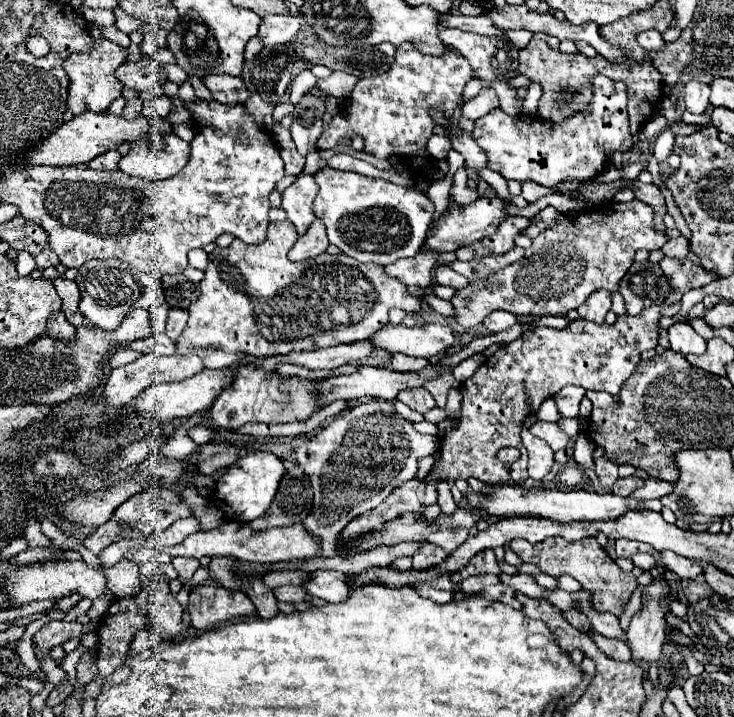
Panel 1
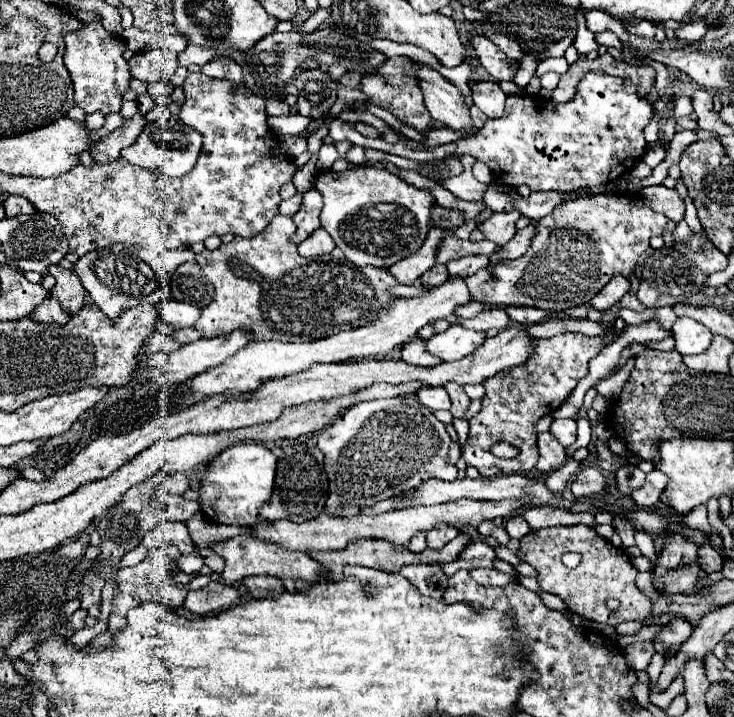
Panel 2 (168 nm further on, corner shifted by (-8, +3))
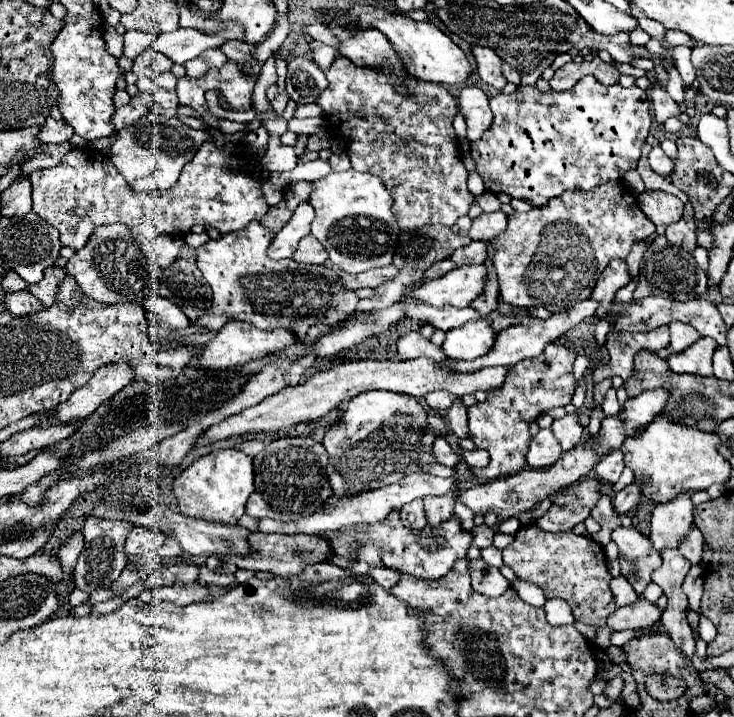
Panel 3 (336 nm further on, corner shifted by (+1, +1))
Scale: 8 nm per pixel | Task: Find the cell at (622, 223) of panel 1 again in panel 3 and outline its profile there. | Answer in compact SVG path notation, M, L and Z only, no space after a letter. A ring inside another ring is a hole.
M606 182L582 194L566 192L558 198L552 198L546 206L534 208L524 214L514 214L508 218L506 234L500 234L494 242L490 242L496 248L492 262L498 272L500 302L520 308L544 306L550 312L568 310L576 302L590 298L596 280L614 258L624 260L632 246L654 234L654 230L654 222L650 222L650 218L640 210L634 192L622 182Z

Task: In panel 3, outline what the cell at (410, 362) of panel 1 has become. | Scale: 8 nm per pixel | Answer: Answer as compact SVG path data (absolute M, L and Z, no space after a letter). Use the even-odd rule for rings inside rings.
M410 332L396 342L398 346L398 358L400 360L414 360L414 358L430 358L434 362L446 360L442 350L434 346L430 340L422 338L418 332Z

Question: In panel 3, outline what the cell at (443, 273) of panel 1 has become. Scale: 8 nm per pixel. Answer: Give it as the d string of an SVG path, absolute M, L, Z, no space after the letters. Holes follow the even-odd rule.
M472 242L470 246L458 248L450 260L456 266L470 266L470 264L484 264L486 260L486 242Z

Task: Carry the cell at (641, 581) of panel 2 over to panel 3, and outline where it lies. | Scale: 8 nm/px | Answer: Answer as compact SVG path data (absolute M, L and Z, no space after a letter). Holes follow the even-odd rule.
M638 598L634 604L622 606L614 614L610 614L608 626L614 630L626 630L626 628L644 630L646 626L652 626L654 622L658 622L660 616L662 616L662 610L656 604L644 598Z

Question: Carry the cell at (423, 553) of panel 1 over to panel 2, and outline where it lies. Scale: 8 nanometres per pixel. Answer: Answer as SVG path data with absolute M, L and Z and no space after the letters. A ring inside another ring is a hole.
M441 524L439 528L433 528L427 532L427 546L429 548L443 548L447 542L451 542L459 534L457 528L451 528L447 524Z

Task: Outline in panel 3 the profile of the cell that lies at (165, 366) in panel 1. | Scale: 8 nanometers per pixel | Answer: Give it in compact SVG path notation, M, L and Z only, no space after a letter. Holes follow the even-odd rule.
M230 320L228 324L224 324L216 336L204 344L200 348L200 352L194 356L194 362L200 368L234 368L242 362L248 362L250 358L258 358L262 354L268 354L270 350L278 350L290 342L296 342L294 334L286 334L286 330L258 330L256 326L250 326L248 322L238 322L238 320Z

